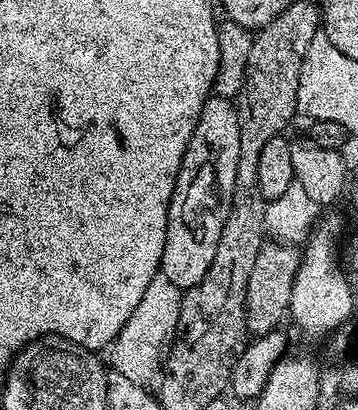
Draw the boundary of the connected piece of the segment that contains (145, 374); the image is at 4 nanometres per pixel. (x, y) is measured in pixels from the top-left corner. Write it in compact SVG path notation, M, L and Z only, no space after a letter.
M157 272L146 286L141 303L137 304L137 308L126 321L125 327L109 348L110 367L124 373L134 383L143 385L152 383L160 373L166 348L174 341L178 333L181 298L182 291L167 276Z

